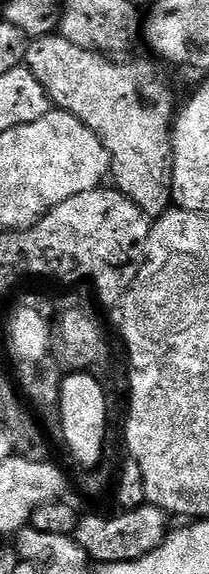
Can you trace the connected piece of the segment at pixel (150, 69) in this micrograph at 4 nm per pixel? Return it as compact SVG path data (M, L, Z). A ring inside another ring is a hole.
M52 33L40 35L28 42L25 66L29 73L33 73L33 77L37 77L37 81L41 81L41 89L45 89L45 93L58 110L77 117L99 135L99 139L111 154L109 175L112 180L115 178L114 186L117 190L132 199L148 217L158 217L172 210L177 199L171 148L177 103L175 107L175 99L171 96L170 89L153 64L127 58L131 57L112 57L107 53L78 47L62 33Z

